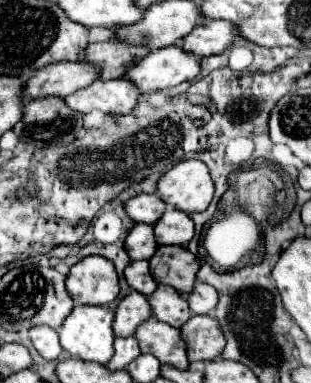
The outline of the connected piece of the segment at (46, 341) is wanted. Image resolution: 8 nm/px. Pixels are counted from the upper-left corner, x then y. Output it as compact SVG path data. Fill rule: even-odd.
M44 326L32 328L30 340L32 340L36 352L44 360L56 360L62 354L62 348L60 348L60 342L58 342L58 332L52 330L52 328L44 328Z

